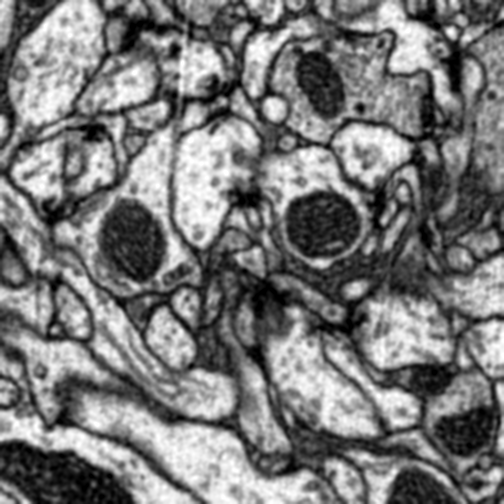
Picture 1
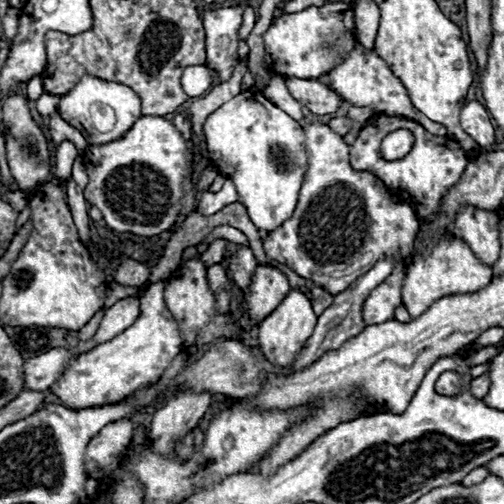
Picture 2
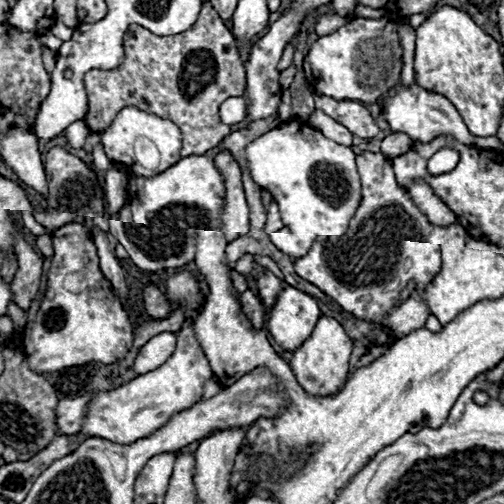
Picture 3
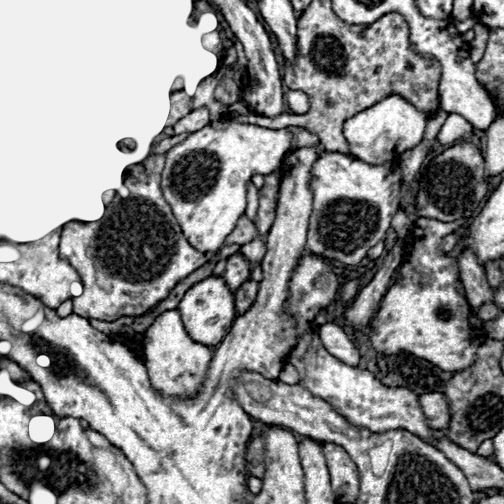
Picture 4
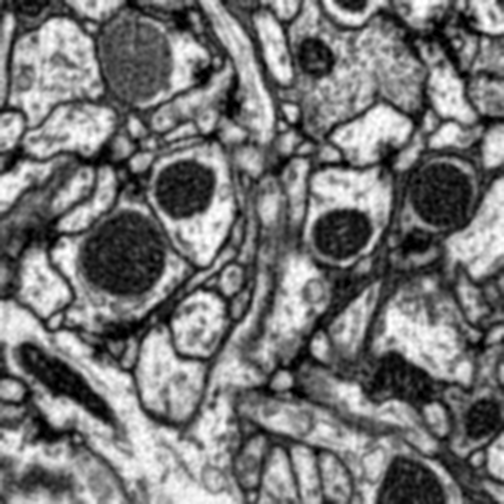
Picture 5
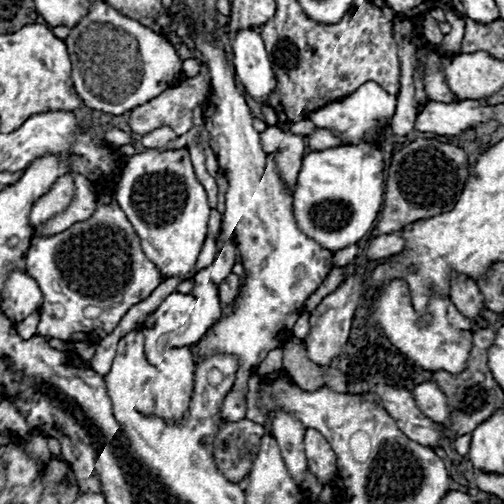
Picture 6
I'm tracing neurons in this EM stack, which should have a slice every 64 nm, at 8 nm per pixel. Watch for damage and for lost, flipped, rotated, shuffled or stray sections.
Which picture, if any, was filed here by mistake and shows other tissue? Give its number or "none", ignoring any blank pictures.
none

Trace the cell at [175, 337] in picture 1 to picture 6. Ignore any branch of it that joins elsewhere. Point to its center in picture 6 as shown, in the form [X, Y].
[159, 379]

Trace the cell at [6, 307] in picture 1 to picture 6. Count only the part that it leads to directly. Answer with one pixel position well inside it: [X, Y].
[20, 298]

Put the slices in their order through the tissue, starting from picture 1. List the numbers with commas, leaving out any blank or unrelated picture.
1, 2, 3, 4, 5, 6

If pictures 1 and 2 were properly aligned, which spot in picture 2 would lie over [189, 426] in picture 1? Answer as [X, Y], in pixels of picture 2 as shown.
[262, 402]

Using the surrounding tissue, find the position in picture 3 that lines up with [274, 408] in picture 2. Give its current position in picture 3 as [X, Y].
[314, 430]

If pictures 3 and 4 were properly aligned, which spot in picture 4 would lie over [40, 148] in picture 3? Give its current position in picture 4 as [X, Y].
[486, 140]

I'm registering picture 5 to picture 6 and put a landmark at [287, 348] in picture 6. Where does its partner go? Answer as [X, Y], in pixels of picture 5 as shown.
[300, 366]

